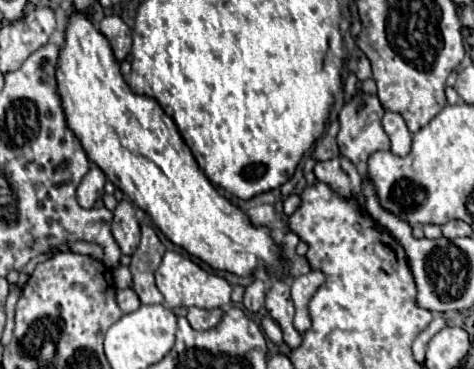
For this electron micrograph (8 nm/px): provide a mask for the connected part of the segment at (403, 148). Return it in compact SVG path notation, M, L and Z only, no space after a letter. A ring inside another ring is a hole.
M386 111L384 119L382 119L382 127L384 127L384 131L390 137L392 153L394 155L400 155L400 157L406 157L410 153L412 135L410 135L410 131L408 131L402 115L400 113L392 113L392 111Z

